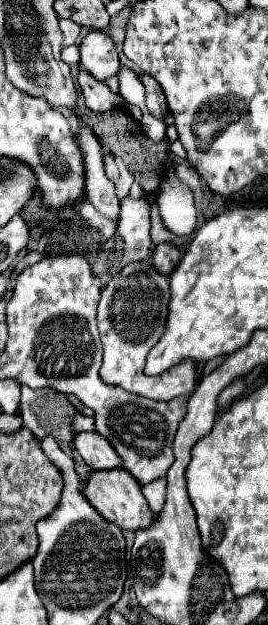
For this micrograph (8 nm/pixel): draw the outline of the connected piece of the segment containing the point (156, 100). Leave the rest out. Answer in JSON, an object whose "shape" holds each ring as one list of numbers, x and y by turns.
{"shape":[[140,75,140,81,146,85,146,107,148,107,150,115,164,121,168,115,168,103,166,103,166,95,164,95,162,87,150,75]]}

